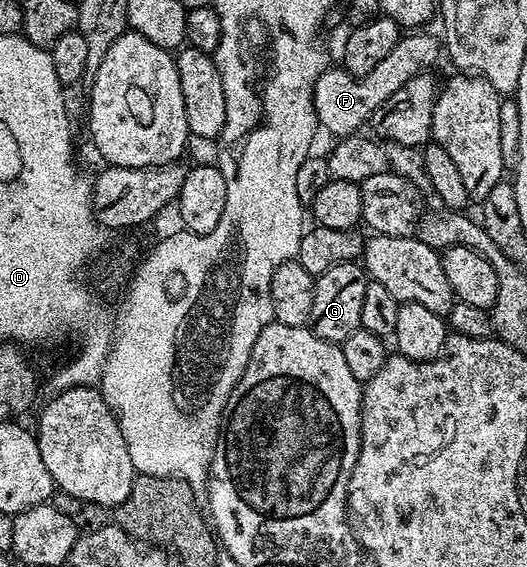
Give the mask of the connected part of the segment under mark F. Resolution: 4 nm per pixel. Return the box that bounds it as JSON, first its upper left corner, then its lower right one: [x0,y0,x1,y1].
[314,34,440,138]

